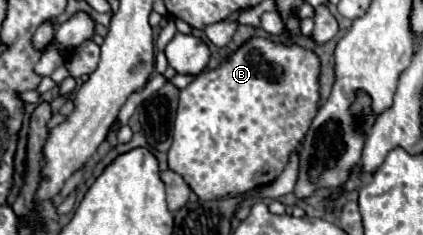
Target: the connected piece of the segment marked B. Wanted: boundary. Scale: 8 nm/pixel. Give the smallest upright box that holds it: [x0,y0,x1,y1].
[168,38,320,200]

